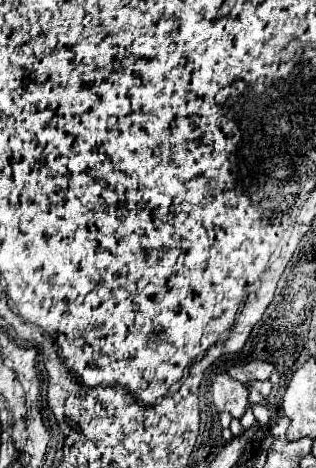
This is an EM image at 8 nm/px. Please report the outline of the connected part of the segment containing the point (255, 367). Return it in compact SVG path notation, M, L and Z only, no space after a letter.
M251 361L247 365L235 365L227 373L233 379L241 381L241 383L251 383L251 381L257 381L257 379L261 379L261 381L269 379L269 375L273 373L273 369L275 367L271 363L267 363L267 361Z

